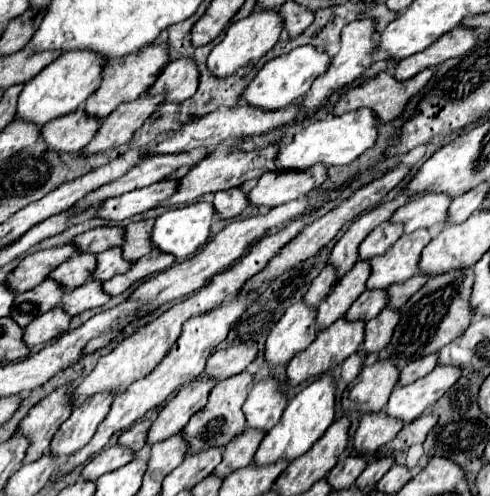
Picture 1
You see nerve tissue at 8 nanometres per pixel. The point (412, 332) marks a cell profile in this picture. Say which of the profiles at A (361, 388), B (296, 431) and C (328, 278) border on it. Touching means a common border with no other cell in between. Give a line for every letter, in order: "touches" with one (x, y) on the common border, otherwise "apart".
A: touches (395, 363)
B: apart
C: apart

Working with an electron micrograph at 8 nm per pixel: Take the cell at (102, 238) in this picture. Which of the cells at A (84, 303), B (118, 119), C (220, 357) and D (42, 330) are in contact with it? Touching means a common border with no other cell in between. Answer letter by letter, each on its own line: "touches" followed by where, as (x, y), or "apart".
A: apart
B: apart
C: apart
D: apart

